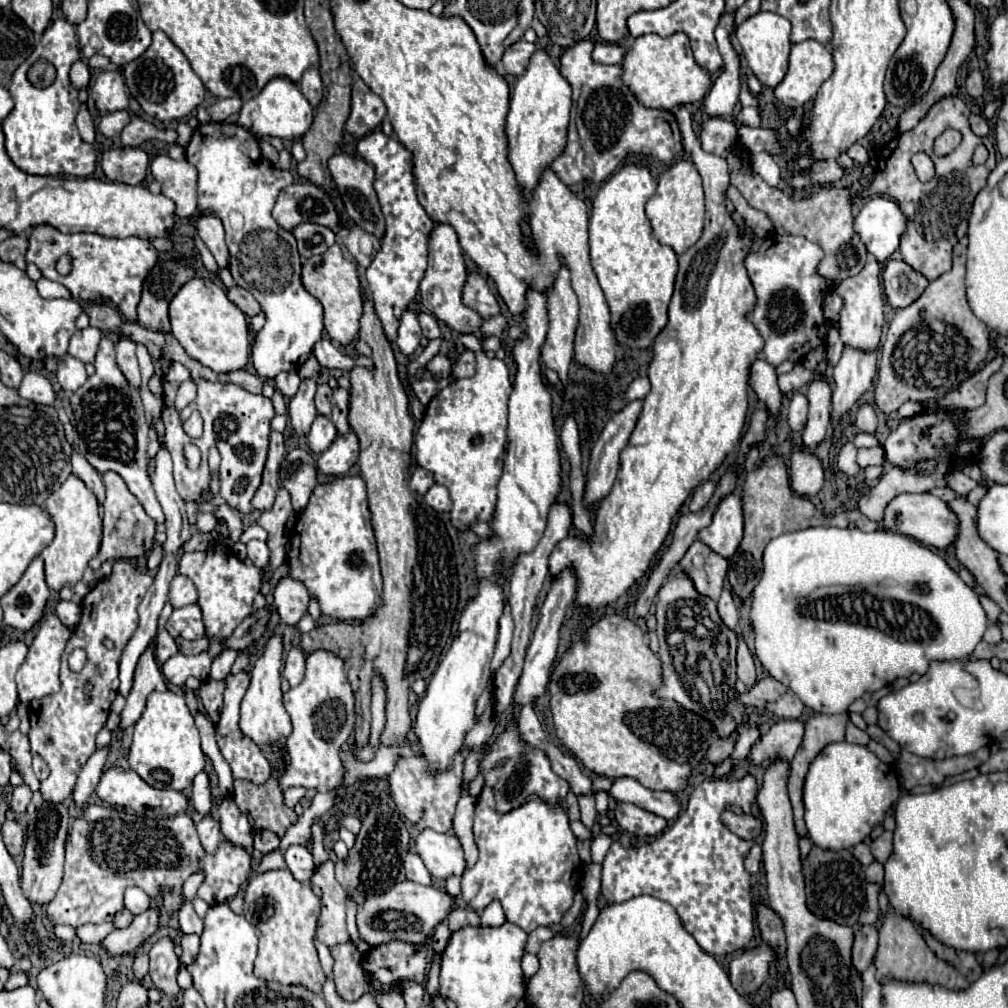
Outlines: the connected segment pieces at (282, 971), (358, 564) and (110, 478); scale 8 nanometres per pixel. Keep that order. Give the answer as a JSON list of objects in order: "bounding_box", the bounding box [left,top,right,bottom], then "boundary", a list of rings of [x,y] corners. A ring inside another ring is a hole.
[{"bounding_box":[244,870,326,994],"boundary":[[[270,870],[256,874],[248,882],[244,896],[244,916],[262,932],[258,942],[258,956],[254,962],[254,974],[258,978],[280,984],[302,984],[308,990],[320,994],[326,974],[314,948],[318,914],[320,898],[316,898],[312,892],[310,882],[298,882],[290,870]]]},{"bounding_box":[288,474,382,622],"boundary":[[[360,474],[338,476],[314,488],[306,510],[298,514],[296,526],[290,534],[288,566],[290,566],[290,576],[294,580],[300,580],[308,588],[310,598],[316,598],[322,614],[332,620],[362,622],[370,618],[382,606],[382,576],[380,576],[380,566],[378,566],[378,550],[376,550],[374,532],[370,526],[366,482]]]},{"bounding_box":[98,472,156,562],"boundary":[[[114,472],[102,474],[104,486],[106,486],[106,500],[104,500],[104,538],[100,546],[98,558],[102,562],[116,562],[116,560],[130,560],[130,558],[140,558],[148,554],[154,544],[156,544],[156,522],[148,518],[144,512],[142,504],[134,494],[130,494],[126,482]]]}]

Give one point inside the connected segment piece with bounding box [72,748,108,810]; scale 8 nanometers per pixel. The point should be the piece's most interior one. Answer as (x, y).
(88, 780)

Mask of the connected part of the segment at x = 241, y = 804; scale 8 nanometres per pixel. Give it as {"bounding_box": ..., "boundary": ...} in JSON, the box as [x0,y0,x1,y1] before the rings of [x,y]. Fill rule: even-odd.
{"bounding_box":[234,780,298,836],"boundary":[[[236,780],[234,800],[240,810],[246,810],[248,822],[254,830],[270,830],[284,836],[298,820],[296,812],[284,804],[278,780],[270,780],[266,786],[250,786],[250,782]]]}

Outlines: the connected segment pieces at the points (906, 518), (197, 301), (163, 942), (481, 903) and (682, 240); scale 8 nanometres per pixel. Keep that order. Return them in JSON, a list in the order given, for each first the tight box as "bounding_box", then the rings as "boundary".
[{"bounding_box":[884,492,954,548],"boundary":[[[922,492],[922,494],[898,494],[896,498],[890,500],[890,504],[886,506],[884,512],[884,526],[896,534],[902,536],[910,536],[926,546],[934,546],[934,548],[948,548],[950,542],[954,542],[954,514],[950,514],[950,510],[946,510],[946,502],[942,502],[940,498]]]},{"bounding_box":[168,280,250,374],"boundary":[[[188,280],[170,300],[168,310],[172,334],[190,358],[198,360],[218,374],[228,374],[246,366],[250,354],[250,332],[246,324],[246,314],[242,314],[242,310],[238,310],[238,306],[228,300],[226,292],[212,280]]]},{"bounding_box":[150,938,180,998],"boundary":[[[170,938],[156,940],[150,950],[150,978],[154,986],[170,998],[178,998],[180,994],[180,986],[176,982],[178,968],[180,968],[180,960],[174,954],[172,940]]]},{"bounding_box":[462,790,582,932],"boundary":[[[482,790],[474,814],[474,840],[480,850],[478,862],[462,876],[462,900],[476,912],[482,912],[492,900],[500,900],[506,920],[520,926],[524,932],[532,932],[538,926],[552,926],[560,922],[562,914],[572,906],[574,892],[578,890],[582,864],[576,852],[576,838],[570,830],[564,802],[550,806],[536,794],[528,798],[524,806],[510,814],[498,814],[494,810],[492,790]]]},{"bounding_box":[646,160,704,254],"boundary":[[[678,160],[658,180],[658,190],[646,204],[646,214],[652,222],[658,242],[670,246],[676,254],[684,254],[702,236],[704,228],[704,190],[702,176],[690,160]]]}]

